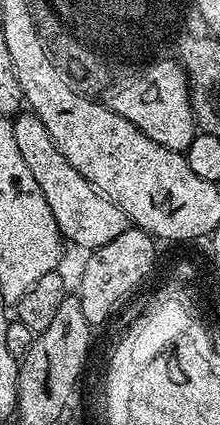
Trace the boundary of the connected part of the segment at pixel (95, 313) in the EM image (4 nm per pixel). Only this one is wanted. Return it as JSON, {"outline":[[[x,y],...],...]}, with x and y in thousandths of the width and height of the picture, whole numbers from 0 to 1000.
{"outline":[[[586,532],[514,569],[427,586],[377,621],[377,642],[359,649],[359,718],[395,741],[418,767],[468,762],[595,694],[614,675],[664,654],[705,621],[705,574],[686,548],[641,536]]]}

